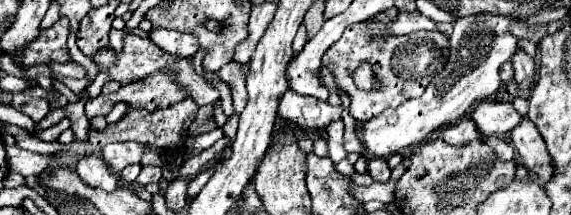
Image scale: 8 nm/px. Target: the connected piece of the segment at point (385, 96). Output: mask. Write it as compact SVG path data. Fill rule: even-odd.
M363 22L349 26L343 36L325 52L323 64L335 76L335 82L341 90L345 90L351 98L349 114L359 120L367 122L373 116L379 116L385 108L395 108L409 98L417 98L423 94L425 86L431 82L431 76L447 62L447 36L441 32L415 32L407 38L367 38L363 34ZM361 62L371 62L375 70L375 80L381 84L381 90L357 90L353 84L353 70Z

